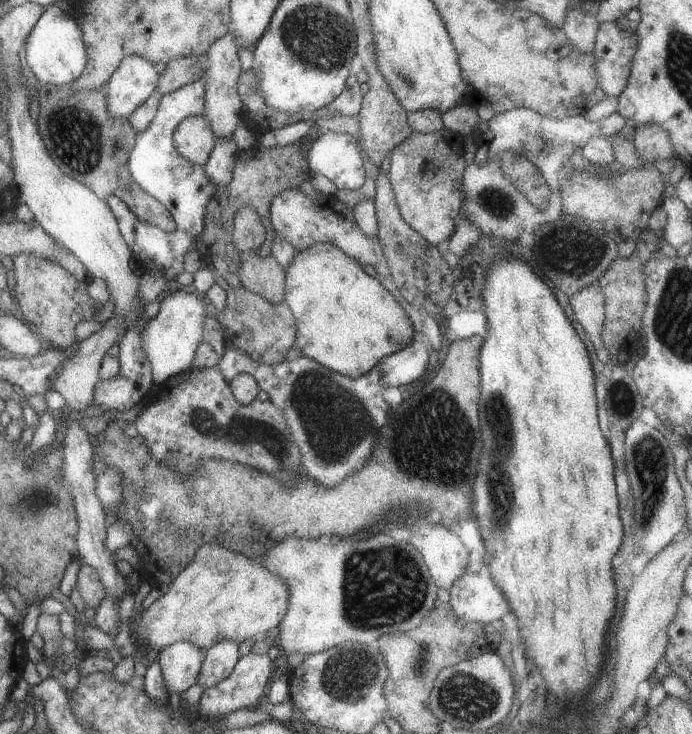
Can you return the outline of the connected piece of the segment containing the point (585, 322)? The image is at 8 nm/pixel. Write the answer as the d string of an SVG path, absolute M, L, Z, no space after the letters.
M593 281L589 286L569 296L569 304L573 309L575 320L581 324L581 328L593 344L599 362L603 364L611 362L601 338L605 310L604 298L598 281Z

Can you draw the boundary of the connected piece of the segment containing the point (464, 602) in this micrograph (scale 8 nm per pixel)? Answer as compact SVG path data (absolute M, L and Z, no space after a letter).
M462 574L449 588L449 606L457 618L466 621L499 624L503 614L509 612L503 592L489 576Z

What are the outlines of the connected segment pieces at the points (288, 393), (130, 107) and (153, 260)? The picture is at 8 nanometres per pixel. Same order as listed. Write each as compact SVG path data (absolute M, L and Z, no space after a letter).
M225 340L224 353L215 364L215 370L225 382L231 382L239 373L248 374L255 379L258 388L267 393L268 400L283 412L307 478L323 486L337 486L343 476L359 470L359 466L367 462L377 430L385 424L389 410L382 397L387 386L381 380L378 365L367 374L347 378L304 355L269 366L257 364L245 354L233 354L232 349L233 344Z
M125 56L104 87L109 116L128 120L131 112L157 88L158 72L154 65L141 56Z
M199 79L163 94L151 124L143 132L135 133L135 144L127 158L127 172L133 182L168 210L175 223L174 231L164 231L141 222L131 211L124 207L122 200L113 195L104 198L114 214L119 232L125 240L135 262L144 270L161 270L169 285L174 285L177 274L183 271L184 254L196 250L196 239L204 232L205 205L214 195L213 184L209 182L203 167L191 164L175 150L171 134L181 120L188 116L202 115L205 84Z

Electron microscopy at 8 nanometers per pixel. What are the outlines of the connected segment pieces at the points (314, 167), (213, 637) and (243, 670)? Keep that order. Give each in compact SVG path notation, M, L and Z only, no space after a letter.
M324 130L321 135L315 136L315 139L311 142L307 158L310 175L323 175L325 178L329 178L339 190L355 190L367 178L363 167L363 156L356 137L349 133L335 133Z
M203 544L197 548L193 560L177 576L169 581L167 592L155 599L145 610L137 613L133 620L136 633L142 643L161 652L166 646L175 642L189 642L197 646L197 650L206 651L212 644L220 640L231 640L240 644L249 638L257 639L266 632L276 630L283 615L288 610L289 590L276 574L271 574L259 558L245 558L243 554L226 550L216 544Z
M249 652L247 655L240 657L227 678L202 691L198 699L200 716L206 716L207 718L227 716L235 710L258 704L263 692L267 691L269 664L271 664L271 661L267 655L256 655Z

